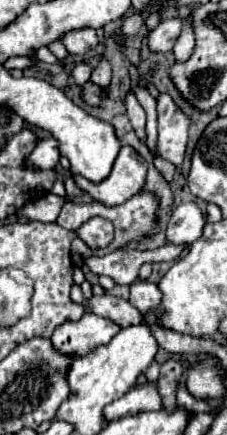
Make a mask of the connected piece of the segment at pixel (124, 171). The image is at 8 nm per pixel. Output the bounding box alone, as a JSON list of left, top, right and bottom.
[74,146,146,206]

